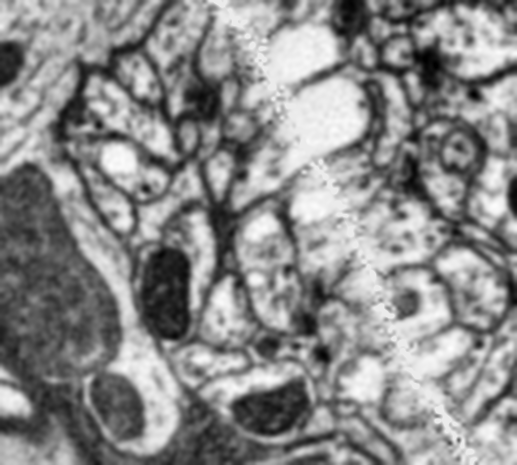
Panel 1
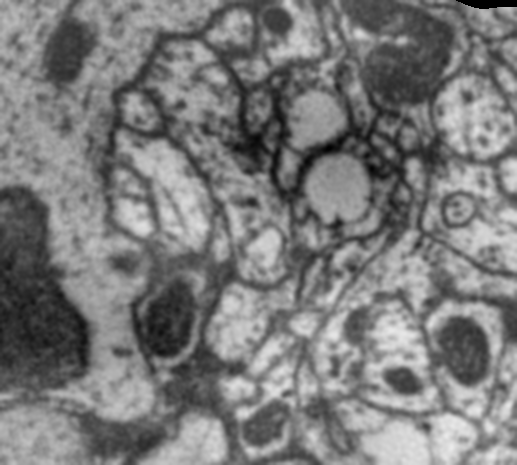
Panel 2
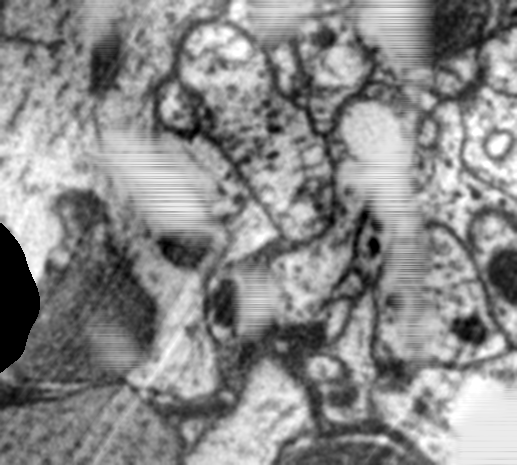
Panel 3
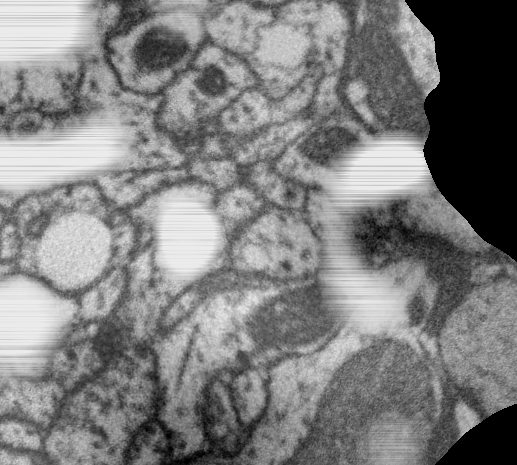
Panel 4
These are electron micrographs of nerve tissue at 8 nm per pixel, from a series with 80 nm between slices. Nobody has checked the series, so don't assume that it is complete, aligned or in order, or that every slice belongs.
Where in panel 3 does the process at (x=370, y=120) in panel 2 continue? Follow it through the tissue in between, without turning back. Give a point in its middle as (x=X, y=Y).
(x=390, y=68)

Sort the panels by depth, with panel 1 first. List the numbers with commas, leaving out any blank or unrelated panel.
1, 4, 2, 3

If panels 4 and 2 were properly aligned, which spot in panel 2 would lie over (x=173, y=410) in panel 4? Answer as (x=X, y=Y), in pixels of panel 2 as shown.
(x=154, y=146)

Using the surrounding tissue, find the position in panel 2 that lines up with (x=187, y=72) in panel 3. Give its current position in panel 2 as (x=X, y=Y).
(x=162, y=87)

